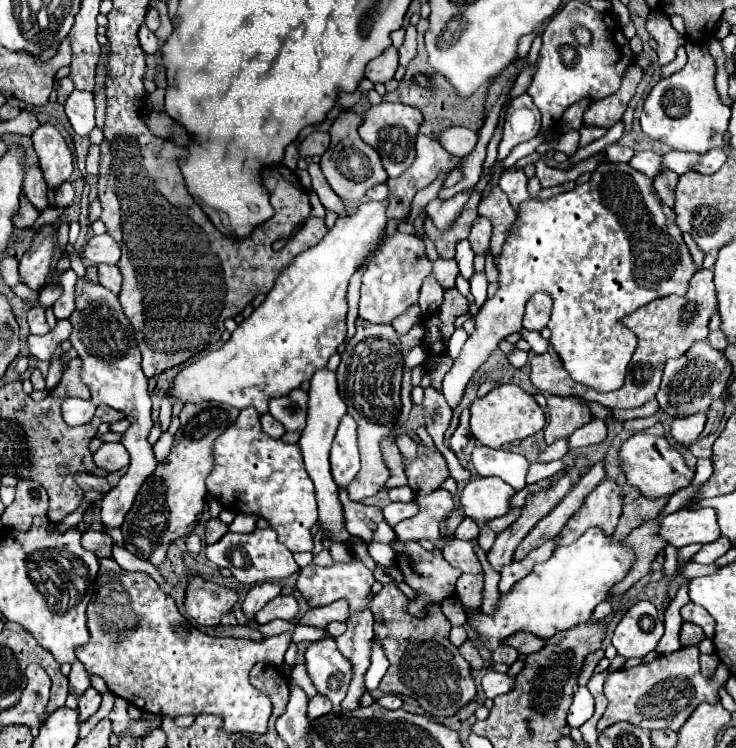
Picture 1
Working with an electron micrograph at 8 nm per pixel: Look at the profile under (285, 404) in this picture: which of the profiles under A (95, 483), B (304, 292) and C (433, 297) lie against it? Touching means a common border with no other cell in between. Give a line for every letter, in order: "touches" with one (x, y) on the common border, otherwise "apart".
A: apart
B: touches (280, 396)
C: apart

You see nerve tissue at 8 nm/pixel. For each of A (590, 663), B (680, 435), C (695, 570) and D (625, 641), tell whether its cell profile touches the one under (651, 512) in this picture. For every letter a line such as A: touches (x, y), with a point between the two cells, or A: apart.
A: apart
B: apart
C: apart
D: apart

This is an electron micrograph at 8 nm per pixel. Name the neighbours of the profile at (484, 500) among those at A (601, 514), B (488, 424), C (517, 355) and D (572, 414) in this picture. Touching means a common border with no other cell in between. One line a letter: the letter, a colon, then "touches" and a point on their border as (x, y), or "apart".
A: apart
B: apart
C: apart
D: apart

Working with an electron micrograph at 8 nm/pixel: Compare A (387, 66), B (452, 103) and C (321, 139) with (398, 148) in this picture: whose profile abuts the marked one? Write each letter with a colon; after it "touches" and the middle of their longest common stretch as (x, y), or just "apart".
A: apart
B: touches (412, 106)
C: apart

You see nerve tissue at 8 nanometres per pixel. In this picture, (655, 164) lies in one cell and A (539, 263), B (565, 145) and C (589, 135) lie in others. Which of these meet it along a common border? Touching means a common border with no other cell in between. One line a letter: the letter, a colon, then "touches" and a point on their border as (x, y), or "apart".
A: touches (640, 171)
B: apart
C: apart

